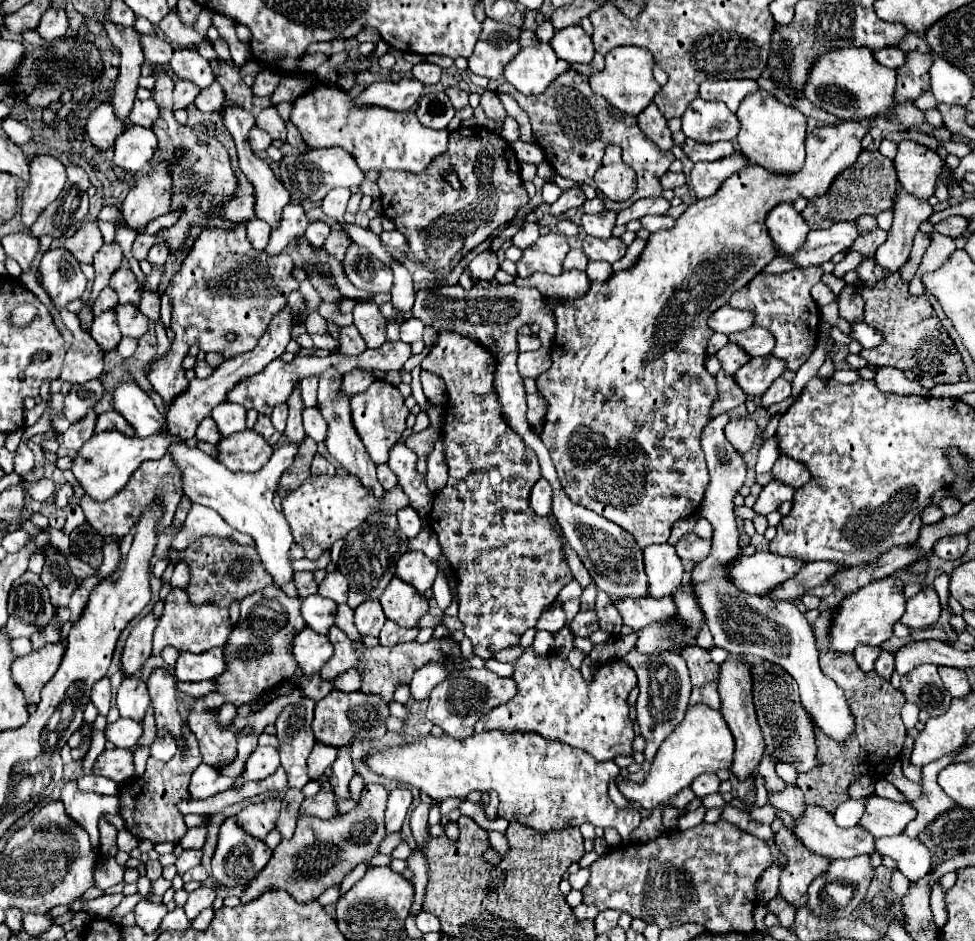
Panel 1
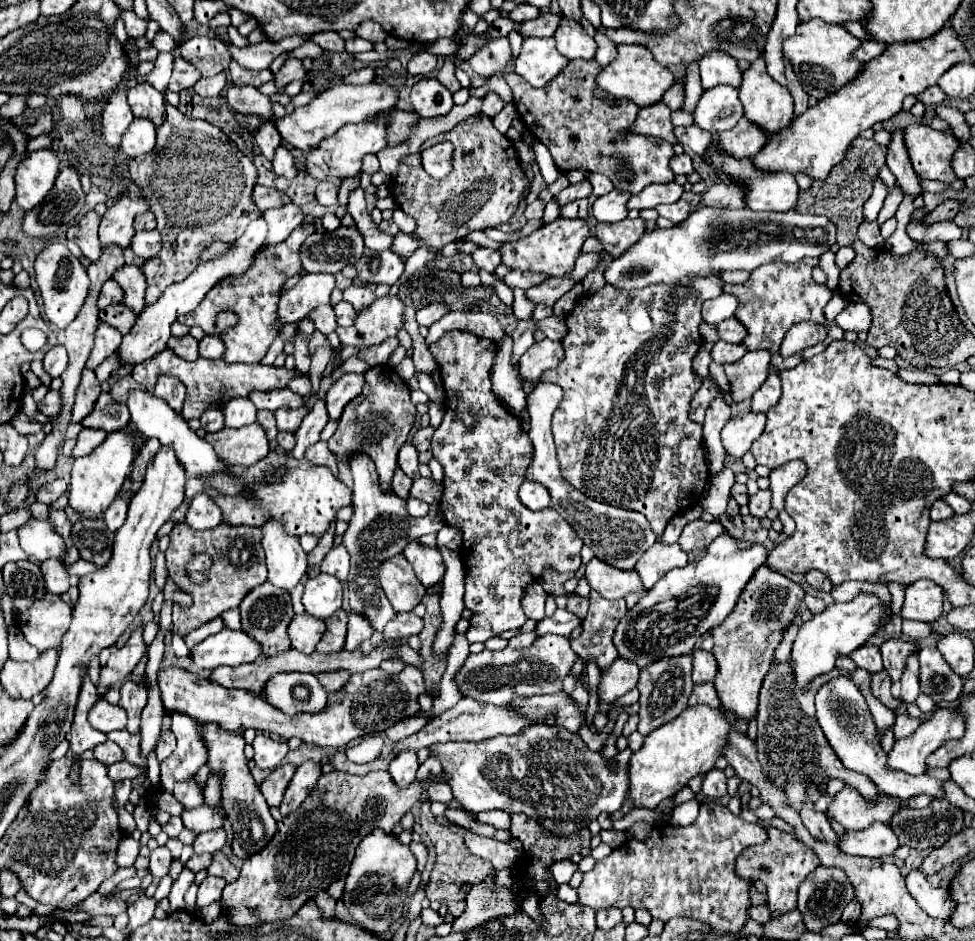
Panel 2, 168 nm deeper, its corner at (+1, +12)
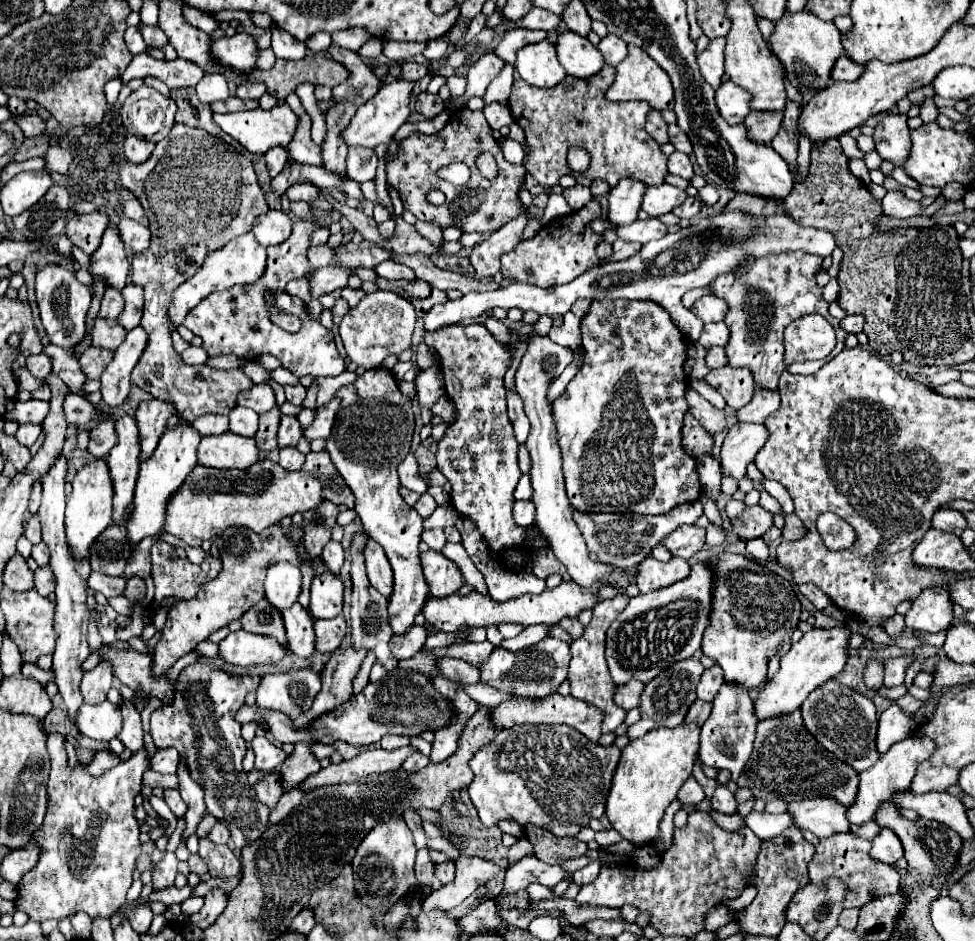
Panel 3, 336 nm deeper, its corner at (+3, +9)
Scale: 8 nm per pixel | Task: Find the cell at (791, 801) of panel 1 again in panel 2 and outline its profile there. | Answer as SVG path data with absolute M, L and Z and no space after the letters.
M812 802L804 804L804 808L802 808L802 822L808 828L808 832L812 834L812 838L824 840L824 842L830 842L830 844L838 844L840 842L840 836L832 830L832 826L826 820L826 816L822 812L814 812L812 810Z

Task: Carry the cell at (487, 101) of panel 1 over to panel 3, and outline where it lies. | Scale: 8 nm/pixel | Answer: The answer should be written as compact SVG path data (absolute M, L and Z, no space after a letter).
M500 103L486 105L484 107L484 115L486 115L486 121L490 123L492 129L500 129L504 125L512 125L514 123L508 105L500 105Z

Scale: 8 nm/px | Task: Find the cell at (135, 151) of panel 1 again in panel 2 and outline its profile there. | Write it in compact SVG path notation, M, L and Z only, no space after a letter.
M134 120L122 138L122 150L134 158L152 152L156 146L156 128L148 124L148 120Z

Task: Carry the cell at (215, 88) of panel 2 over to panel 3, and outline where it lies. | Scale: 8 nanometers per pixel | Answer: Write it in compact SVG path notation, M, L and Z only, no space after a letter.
M206 73L200 83L196 85L196 93L198 99L202 103L214 103L220 99L228 99L228 83L224 79L224 75L220 73Z

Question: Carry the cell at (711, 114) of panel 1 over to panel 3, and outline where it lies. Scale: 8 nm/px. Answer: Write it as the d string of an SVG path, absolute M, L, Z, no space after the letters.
M726 81L716 89L716 107L720 115L726 119L726 123L740 125L750 111L748 101L750 101L750 93L734 85L732 81Z

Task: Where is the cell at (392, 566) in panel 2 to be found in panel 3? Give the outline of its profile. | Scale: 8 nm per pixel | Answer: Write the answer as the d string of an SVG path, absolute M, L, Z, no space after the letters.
M370 539L366 549L364 549L364 557L366 557L366 573L370 579L370 585L380 591L384 597L392 595L392 567L388 563L388 557L384 555L384 549Z

